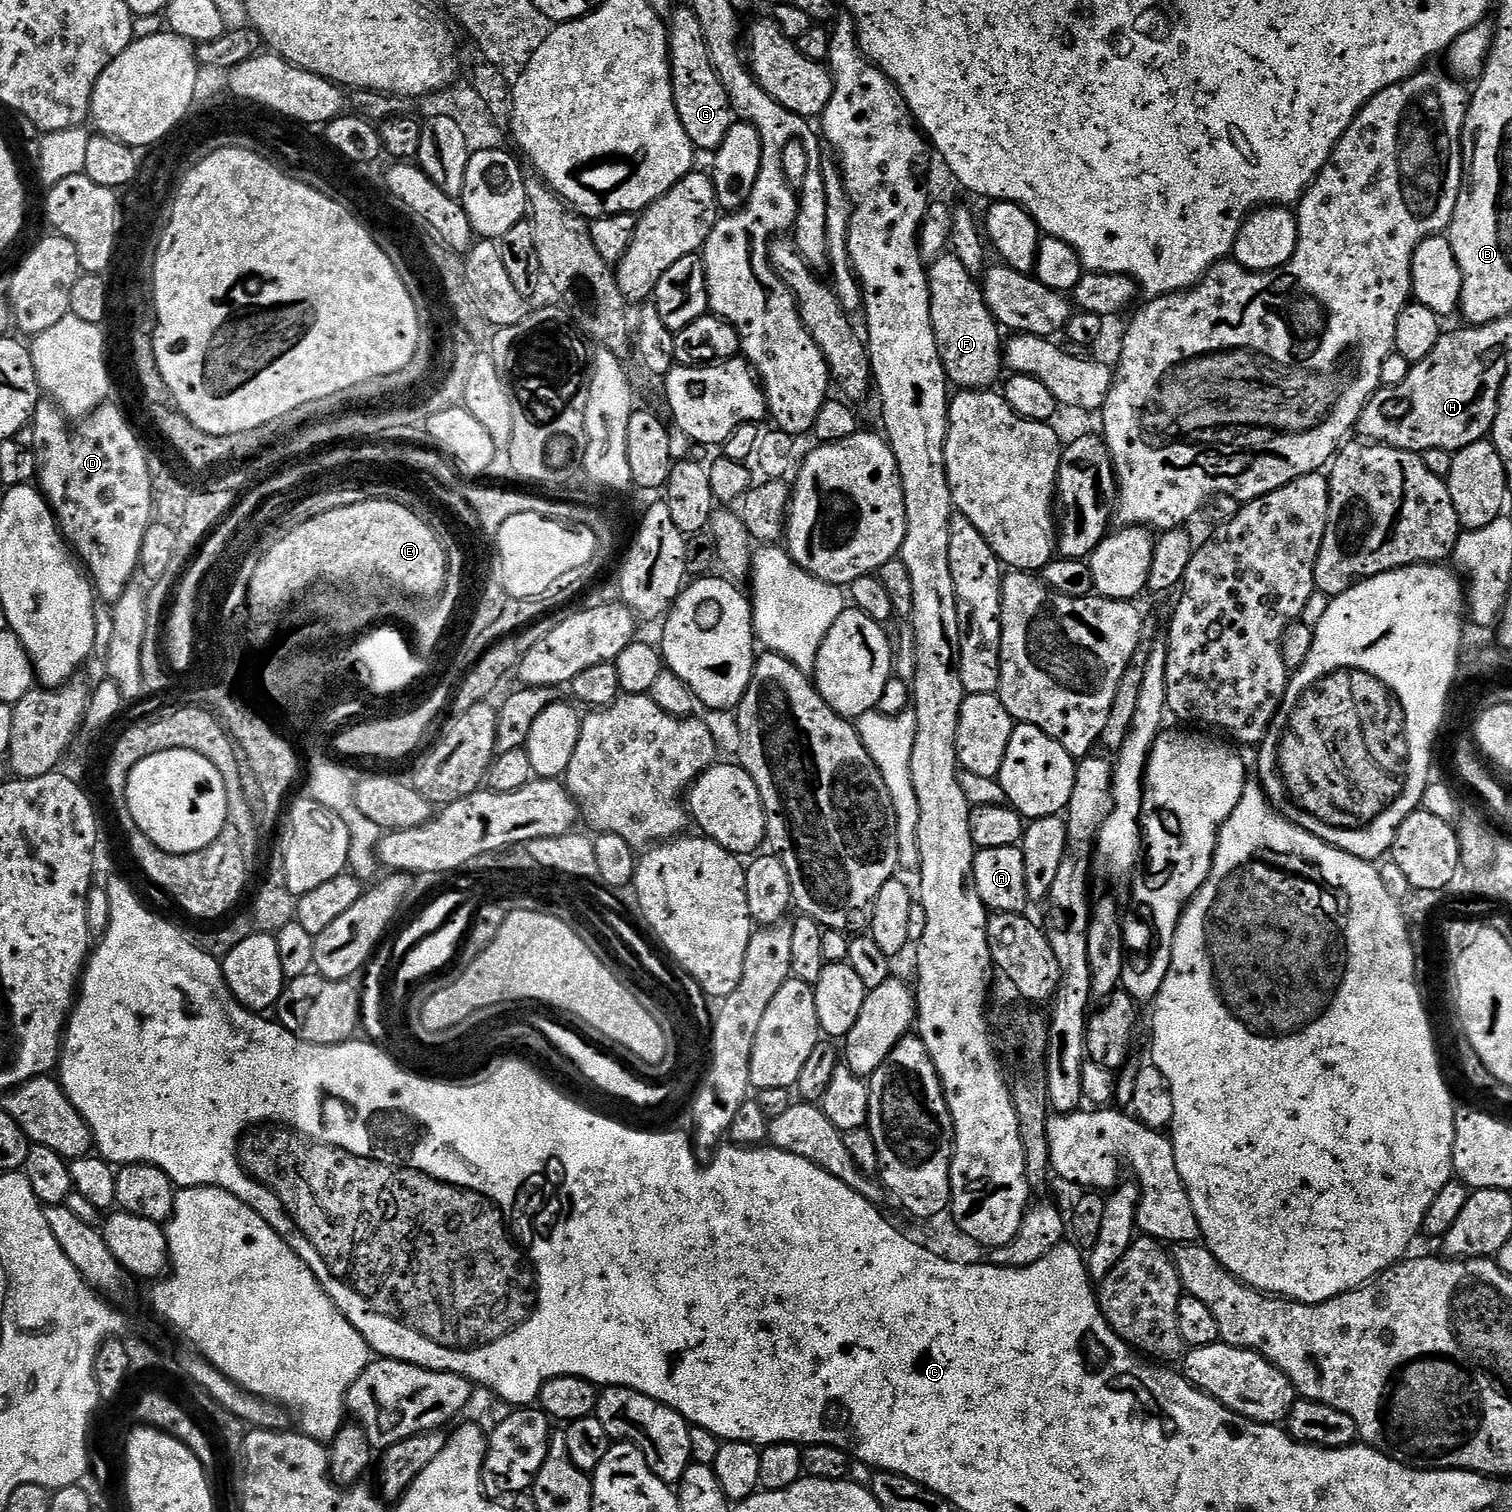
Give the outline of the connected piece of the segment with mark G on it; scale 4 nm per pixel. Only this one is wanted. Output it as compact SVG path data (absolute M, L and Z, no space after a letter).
M676 6L670 13L670 19L666 27L674 106L678 110L682 130L686 130L693 149L700 151L701 148L707 154L712 154L724 141L726 130L730 130L734 122L732 103L728 91L722 86L720 75L716 73L710 50L706 50L706 38L702 34L702 22L698 22L698 14L694 14L691 6Z

